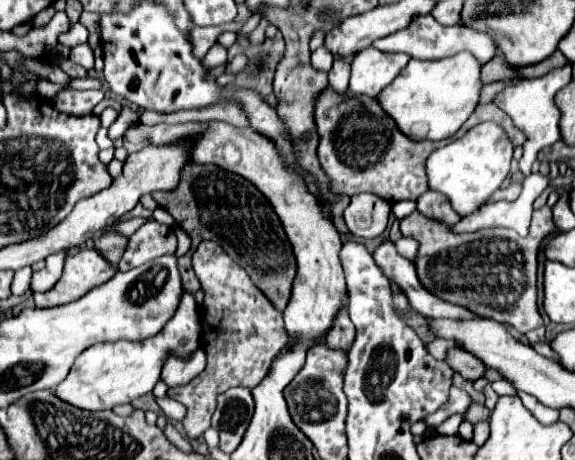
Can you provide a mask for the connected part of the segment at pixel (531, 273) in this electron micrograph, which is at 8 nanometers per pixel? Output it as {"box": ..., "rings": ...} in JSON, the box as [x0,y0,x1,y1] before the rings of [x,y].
{"box":[401,207,557,333],"rings":[[[551,207],[533,211],[527,237],[519,237],[511,229],[483,229],[475,233],[449,233],[449,227],[413,211],[401,219],[401,233],[419,241],[415,268],[423,287],[435,297],[467,307],[475,315],[511,325],[519,333],[527,333],[543,325],[537,311],[537,251],[543,237],[557,233]]]}

